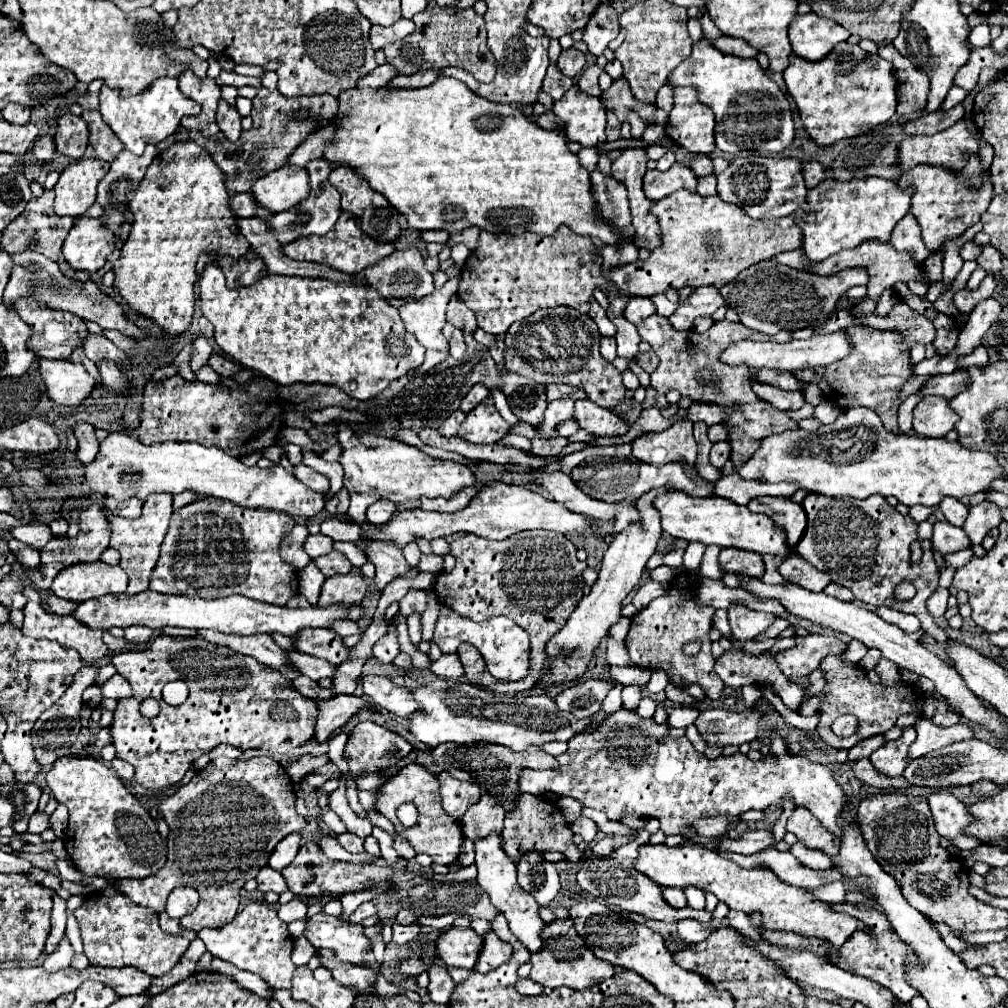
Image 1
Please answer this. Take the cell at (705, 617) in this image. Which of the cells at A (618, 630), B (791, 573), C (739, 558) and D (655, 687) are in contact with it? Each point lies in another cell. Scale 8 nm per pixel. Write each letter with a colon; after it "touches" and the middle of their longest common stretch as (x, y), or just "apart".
A: touches (628, 629)
B: apart
C: apart
D: touches (665, 672)

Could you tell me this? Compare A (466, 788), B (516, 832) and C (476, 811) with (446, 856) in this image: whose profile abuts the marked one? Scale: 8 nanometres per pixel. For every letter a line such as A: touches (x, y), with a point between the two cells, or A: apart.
A: touches (441, 800)
B: apart
C: touches (462, 829)

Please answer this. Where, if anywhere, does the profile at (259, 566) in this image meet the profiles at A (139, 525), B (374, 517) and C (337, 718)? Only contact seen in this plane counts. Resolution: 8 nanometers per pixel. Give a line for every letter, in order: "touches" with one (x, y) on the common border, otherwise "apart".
A: touches (159, 549)
B: apart
C: apart

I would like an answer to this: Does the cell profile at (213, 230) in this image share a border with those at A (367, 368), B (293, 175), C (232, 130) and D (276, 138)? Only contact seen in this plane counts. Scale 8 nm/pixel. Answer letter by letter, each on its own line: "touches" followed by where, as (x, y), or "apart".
A: touches (196, 291)
B: apart
C: apart
D: touches (216, 165)

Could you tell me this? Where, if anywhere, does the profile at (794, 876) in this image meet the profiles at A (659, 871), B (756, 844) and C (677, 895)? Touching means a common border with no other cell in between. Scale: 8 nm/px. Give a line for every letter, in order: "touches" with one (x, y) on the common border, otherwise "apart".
A: touches (767, 868)
B: touches (746, 855)
C: apart

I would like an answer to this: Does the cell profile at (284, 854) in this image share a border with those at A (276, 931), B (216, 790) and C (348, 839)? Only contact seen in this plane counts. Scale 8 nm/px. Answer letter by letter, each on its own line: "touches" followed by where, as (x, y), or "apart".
A: apart
B: touches (278, 843)
C: apart

